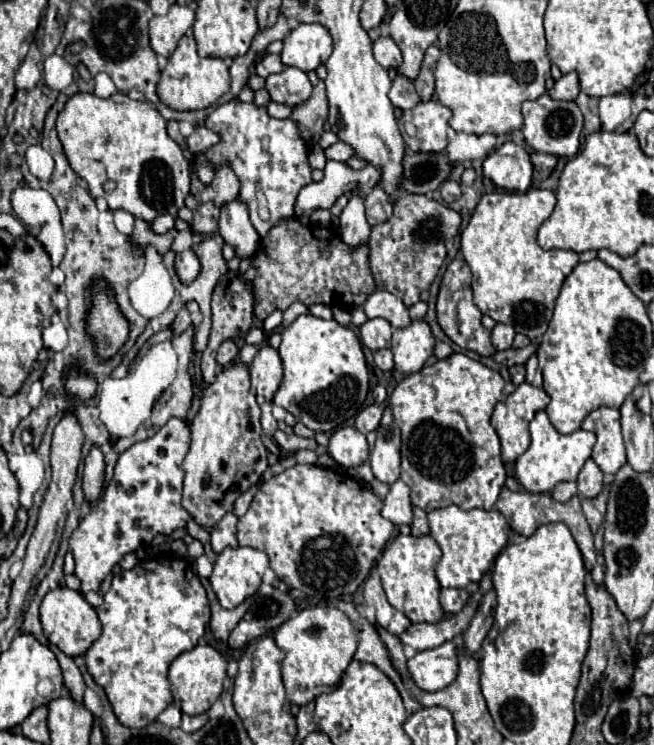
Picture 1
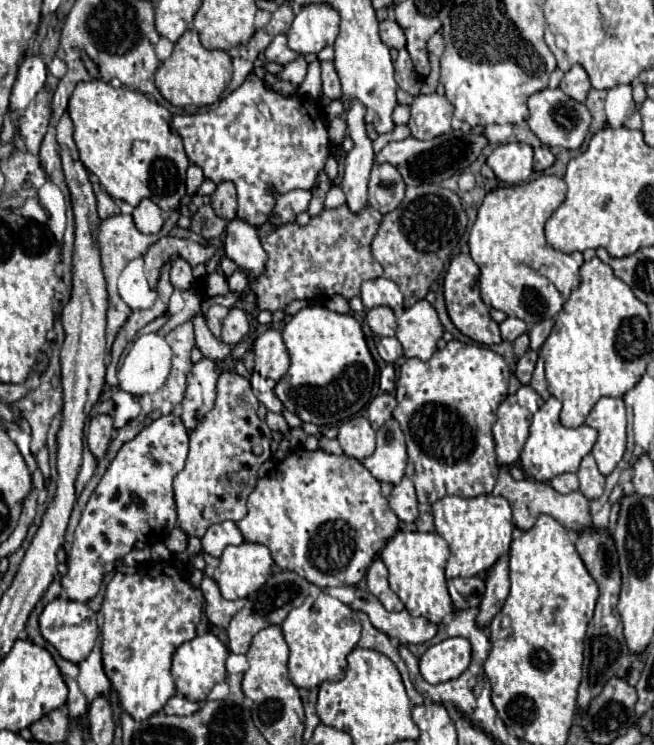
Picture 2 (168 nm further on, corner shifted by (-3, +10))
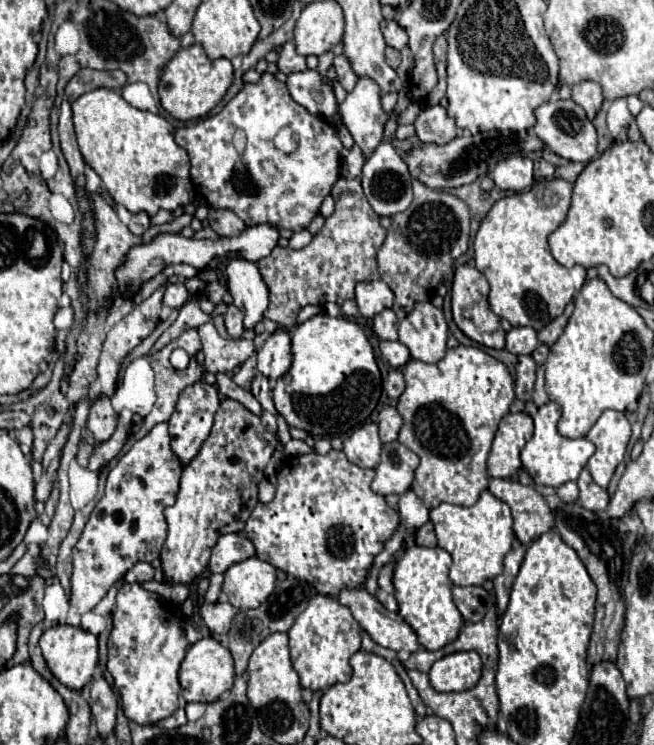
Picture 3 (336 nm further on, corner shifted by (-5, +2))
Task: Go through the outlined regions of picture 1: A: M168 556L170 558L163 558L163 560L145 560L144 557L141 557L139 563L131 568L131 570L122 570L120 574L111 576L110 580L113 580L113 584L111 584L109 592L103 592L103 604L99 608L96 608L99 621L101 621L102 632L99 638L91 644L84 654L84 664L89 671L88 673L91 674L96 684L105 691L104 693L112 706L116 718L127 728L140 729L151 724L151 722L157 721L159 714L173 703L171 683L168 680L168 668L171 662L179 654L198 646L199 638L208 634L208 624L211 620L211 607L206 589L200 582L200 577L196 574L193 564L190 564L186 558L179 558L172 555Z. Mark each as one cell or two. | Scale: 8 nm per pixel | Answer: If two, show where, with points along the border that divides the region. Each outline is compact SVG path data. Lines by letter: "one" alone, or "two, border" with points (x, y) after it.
A: one

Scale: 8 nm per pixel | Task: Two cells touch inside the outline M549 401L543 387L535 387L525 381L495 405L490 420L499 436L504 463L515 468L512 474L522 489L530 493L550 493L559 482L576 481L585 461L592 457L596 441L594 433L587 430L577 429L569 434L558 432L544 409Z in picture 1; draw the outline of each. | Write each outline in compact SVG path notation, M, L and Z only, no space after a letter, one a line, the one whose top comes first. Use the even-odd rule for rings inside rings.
M529 381L519 384L515 391L506 396L502 402L495 405L493 415L491 416L491 424L499 436L501 455L504 463L512 465L517 458L529 448L531 444L529 424L534 418L538 410L544 410L549 405L549 395L543 390L543 387L535 387Z
M538 410L529 424L531 444L516 462L512 464L512 474L526 492L550 493L559 482L576 481L585 461L592 457L596 437L593 432L577 429L569 434L558 432L549 420L547 412Z

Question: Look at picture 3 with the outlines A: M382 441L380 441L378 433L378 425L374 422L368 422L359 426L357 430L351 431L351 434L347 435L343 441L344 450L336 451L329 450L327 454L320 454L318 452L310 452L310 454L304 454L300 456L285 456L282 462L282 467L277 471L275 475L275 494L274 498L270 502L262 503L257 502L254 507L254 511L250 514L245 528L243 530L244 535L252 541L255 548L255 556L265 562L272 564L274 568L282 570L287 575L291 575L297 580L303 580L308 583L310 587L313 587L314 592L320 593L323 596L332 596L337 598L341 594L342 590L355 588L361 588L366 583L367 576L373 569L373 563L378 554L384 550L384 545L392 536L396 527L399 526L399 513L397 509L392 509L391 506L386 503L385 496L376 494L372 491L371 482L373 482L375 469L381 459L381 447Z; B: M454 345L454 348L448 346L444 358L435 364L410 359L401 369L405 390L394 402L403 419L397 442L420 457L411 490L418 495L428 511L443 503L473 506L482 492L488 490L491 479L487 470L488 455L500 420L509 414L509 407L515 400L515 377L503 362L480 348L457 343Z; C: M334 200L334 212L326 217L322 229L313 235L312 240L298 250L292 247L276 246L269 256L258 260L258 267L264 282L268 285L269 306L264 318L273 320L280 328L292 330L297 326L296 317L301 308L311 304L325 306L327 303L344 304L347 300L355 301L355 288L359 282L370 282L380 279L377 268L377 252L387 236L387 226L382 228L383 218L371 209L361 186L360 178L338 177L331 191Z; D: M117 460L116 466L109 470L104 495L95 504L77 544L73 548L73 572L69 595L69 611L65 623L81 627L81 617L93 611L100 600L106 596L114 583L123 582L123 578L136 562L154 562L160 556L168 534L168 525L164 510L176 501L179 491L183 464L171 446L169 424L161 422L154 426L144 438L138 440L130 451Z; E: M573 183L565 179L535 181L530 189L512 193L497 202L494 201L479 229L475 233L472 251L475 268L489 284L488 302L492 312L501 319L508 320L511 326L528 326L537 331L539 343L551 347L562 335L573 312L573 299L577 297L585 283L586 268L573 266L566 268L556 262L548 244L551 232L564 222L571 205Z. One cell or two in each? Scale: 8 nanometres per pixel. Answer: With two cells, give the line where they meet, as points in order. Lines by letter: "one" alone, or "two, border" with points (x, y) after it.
A: two, border (343, 450), (343, 453), (353, 463), (374, 469)
B: one
C: one
D: one
E: two, border (572, 301), (563, 309), (560, 315), (537, 331)

